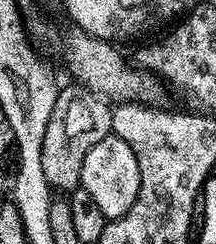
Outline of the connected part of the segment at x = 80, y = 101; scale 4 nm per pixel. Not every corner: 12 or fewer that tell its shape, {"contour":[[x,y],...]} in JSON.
{"contour":[[89,88],[58,91],[39,170],[52,191],[80,189],[112,107]]}

